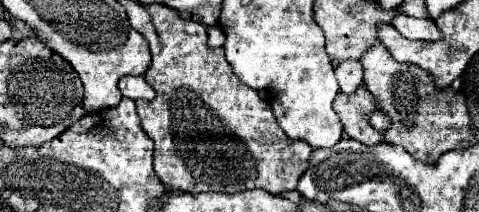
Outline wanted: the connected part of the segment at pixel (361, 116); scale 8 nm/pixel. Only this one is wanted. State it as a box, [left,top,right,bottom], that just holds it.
[334,86,382,146]

